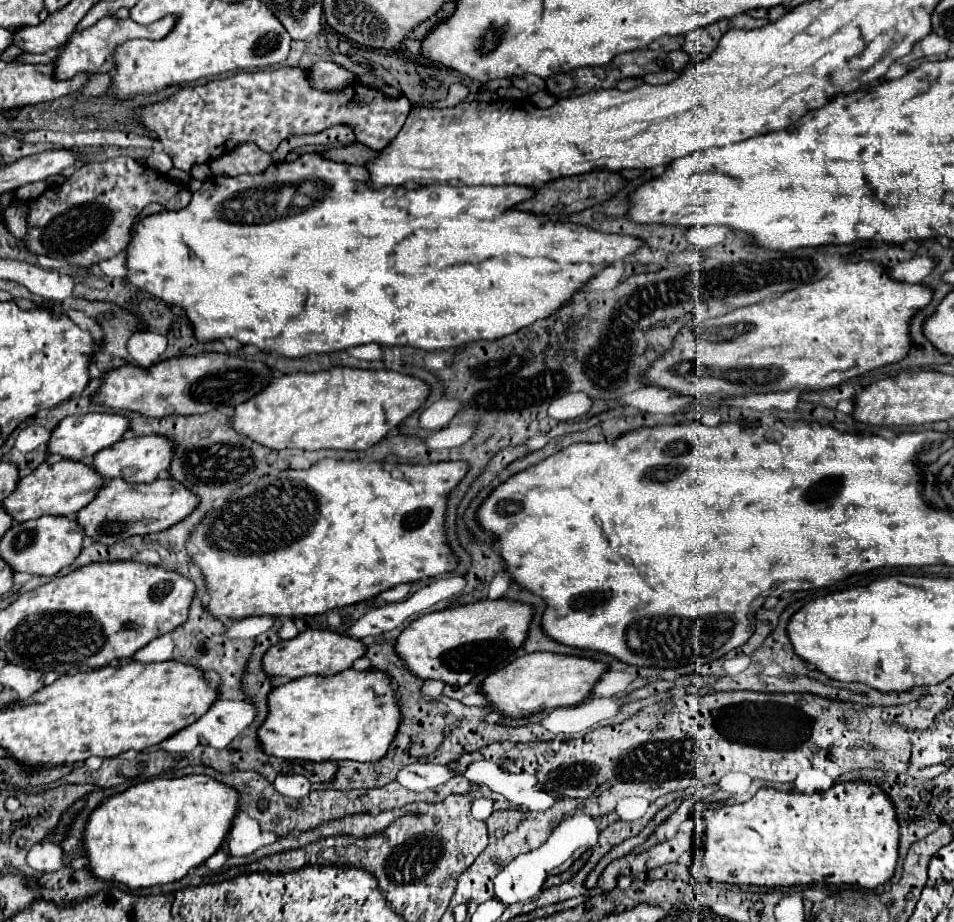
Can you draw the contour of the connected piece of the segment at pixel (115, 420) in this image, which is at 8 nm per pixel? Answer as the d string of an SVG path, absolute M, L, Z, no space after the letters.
M88 413L88 415L74 415L74 417L64 417L50 433L46 453L48 455L60 455L62 459L72 459L90 465L92 455L98 453L104 447L114 445L120 441L122 435L128 433L128 419L122 415L114 413Z

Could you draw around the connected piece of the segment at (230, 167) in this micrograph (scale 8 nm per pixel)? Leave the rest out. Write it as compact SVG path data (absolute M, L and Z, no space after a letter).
M242 143L234 151L212 159L210 169L214 175L228 175L236 177L242 173L262 173L272 163L272 155L260 151L254 143Z

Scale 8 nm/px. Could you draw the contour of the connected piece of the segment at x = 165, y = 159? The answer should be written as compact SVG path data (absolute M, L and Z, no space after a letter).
M154 149L152 155L146 159L146 165L158 173L166 173L168 169L172 169L172 159L162 149Z

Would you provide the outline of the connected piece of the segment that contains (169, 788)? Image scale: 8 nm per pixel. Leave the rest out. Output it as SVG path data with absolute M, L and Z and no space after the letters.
M206 775L136 783L90 813L82 833L86 867L92 877L124 883L130 889L178 881L220 849L238 813L236 803L232 787Z

